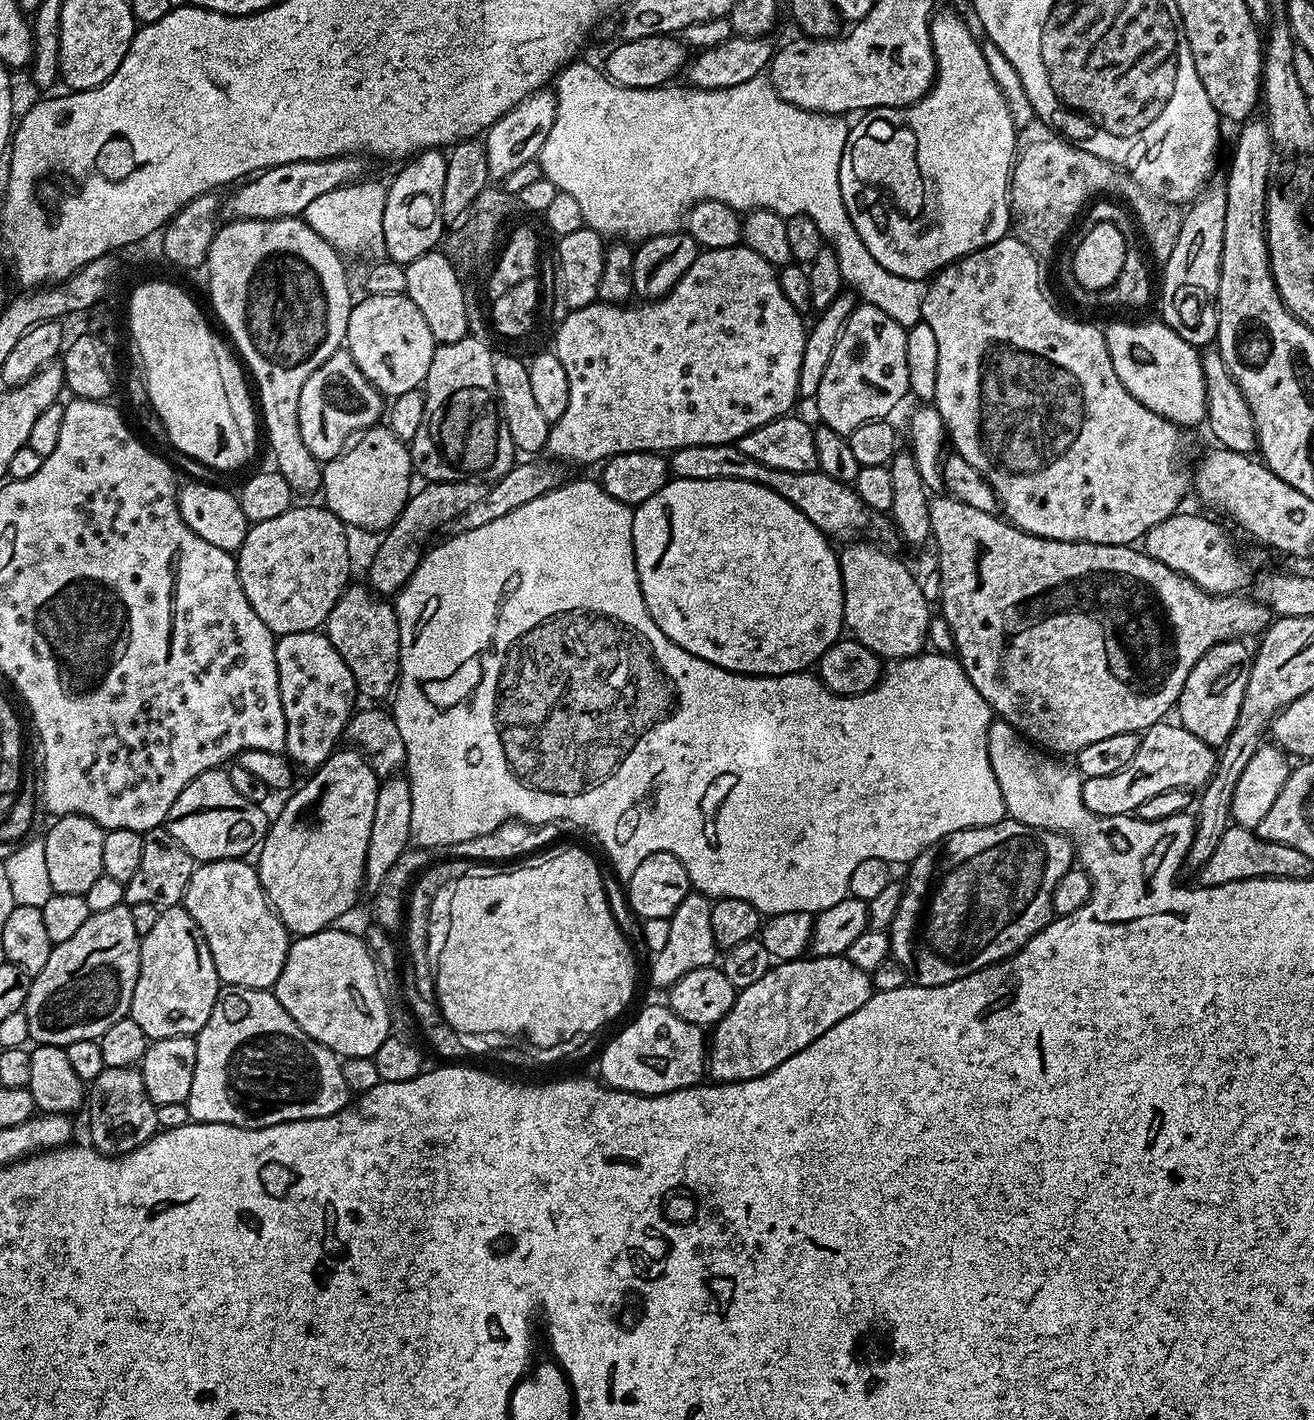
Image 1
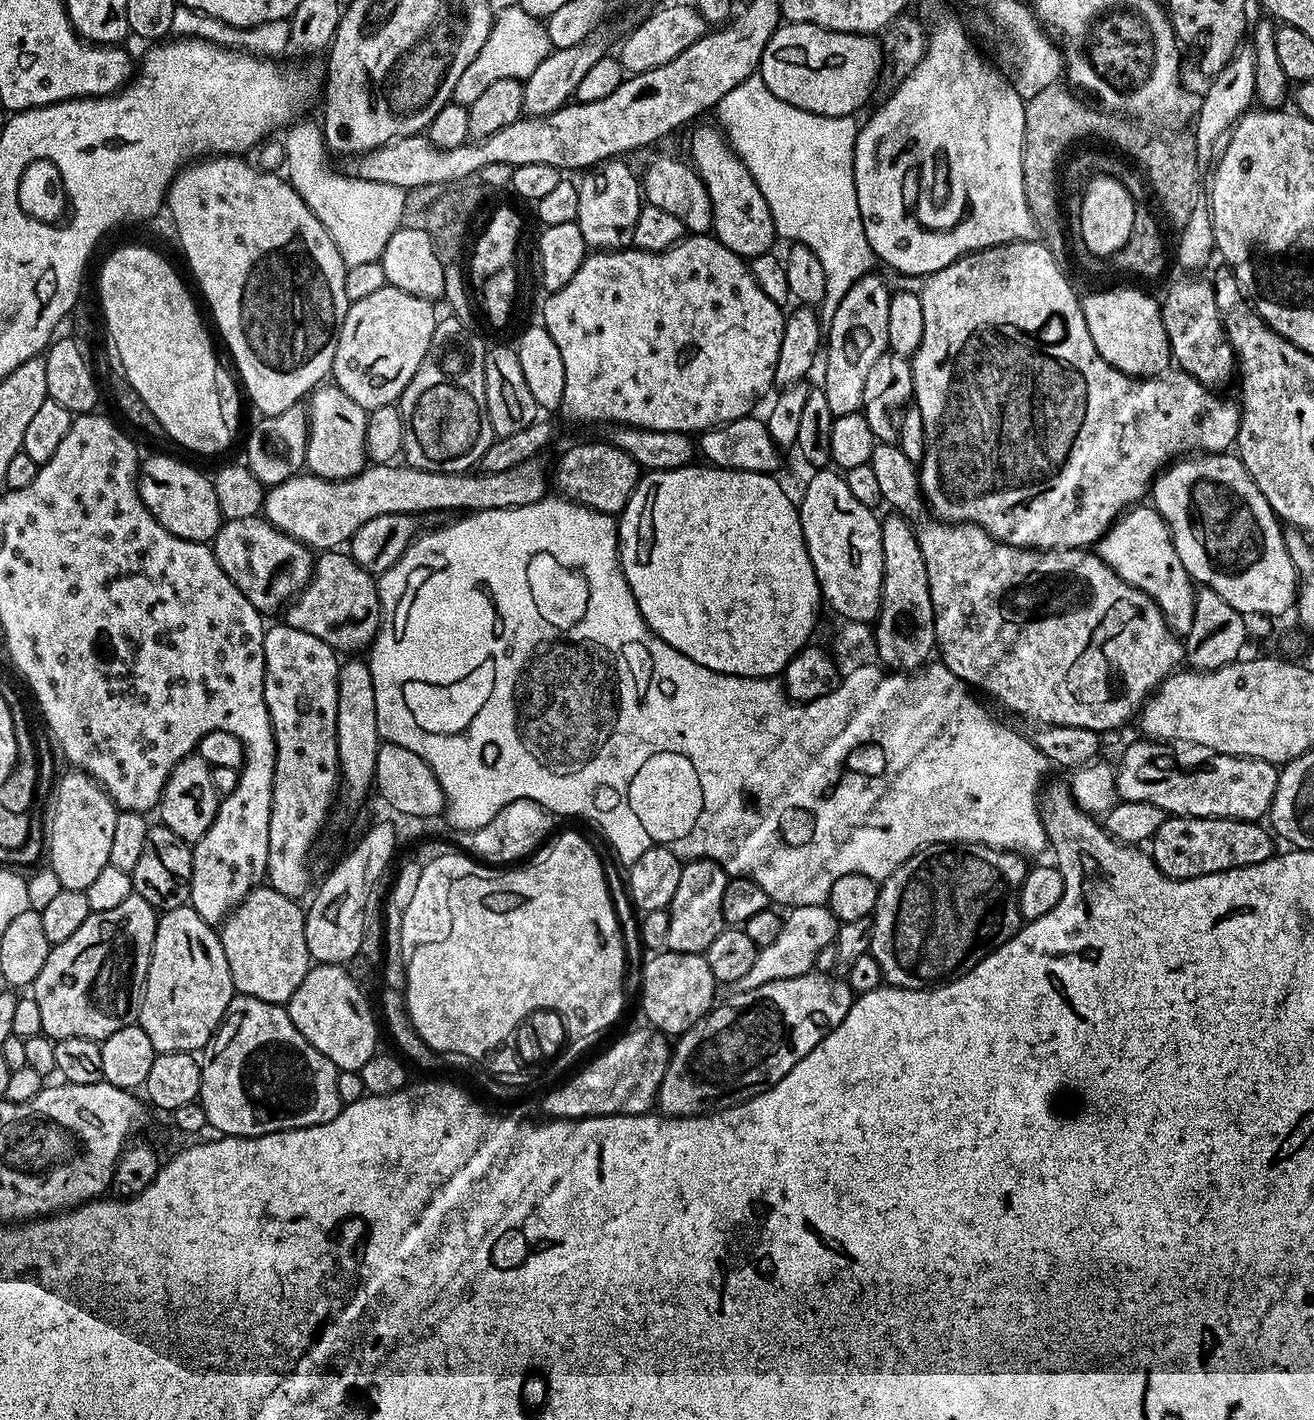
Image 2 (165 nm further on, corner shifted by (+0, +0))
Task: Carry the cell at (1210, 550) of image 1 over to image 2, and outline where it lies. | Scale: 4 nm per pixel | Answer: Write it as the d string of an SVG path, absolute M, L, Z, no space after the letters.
M1155 508L1127 509L1099 541L1098 554L1127 584L1142 589L1160 607L1173 632L1187 634L1194 622L1197 589L1186 566L1182 566L1182 558L1178 558L1168 523Z

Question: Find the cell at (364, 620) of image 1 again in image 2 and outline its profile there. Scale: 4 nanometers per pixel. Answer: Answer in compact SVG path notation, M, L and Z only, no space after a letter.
M324 550L315 557L314 575L300 595L283 609L283 623L294 630L306 630L306 634L314 634L314 638L322 638L337 653L356 654L359 648L367 649L376 639L376 631L380 628L380 589L375 575L358 566L354 558L344 550Z

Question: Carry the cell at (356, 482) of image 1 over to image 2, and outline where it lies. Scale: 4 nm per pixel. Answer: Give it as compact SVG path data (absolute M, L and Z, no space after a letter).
M320 386L311 393L306 411L308 414L307 471L313 476L321 476L323 480L348 480L351 476L363 472L368 460L366 409L358 406L358 402L354 402L354 398L347 396L341 388Z

